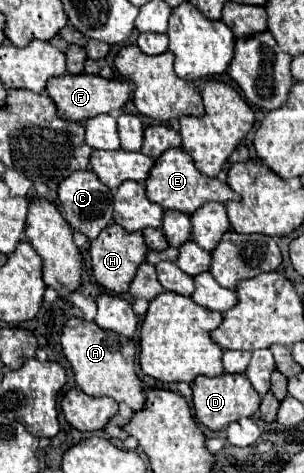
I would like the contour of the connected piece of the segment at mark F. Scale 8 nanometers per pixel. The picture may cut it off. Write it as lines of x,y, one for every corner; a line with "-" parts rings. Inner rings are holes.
62,74
48,80
46,92
54,100
56,112
60,118
70,120
70,122
84,122
92,116
120,110
126,104
126,100
132,96
134,86
126,80
108,80
108,78
92,76
92,74

